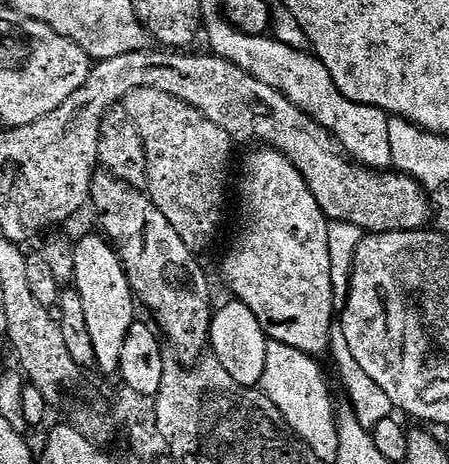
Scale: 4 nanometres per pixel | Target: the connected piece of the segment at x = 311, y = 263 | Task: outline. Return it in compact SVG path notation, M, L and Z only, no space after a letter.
M266 146L260 147L255 151L259 152L253 153L243 164L244 184L239 188L239 241L228 250L227 257L223 260L223 280L231 287L231 292L235 295L232 297L238 303L249 306L249 310L253 310L257 322L261 322L263 333L267 335L268 341L284 344L285 346L293 346L293 350L301 350L307 356L319 358L322 357L322 352L326 353L331 347L333 339L331 319L334 316L336 319L337 316L335 280L331 277L331 252L333 252L333 245L329 242L329 221L327 215L321 210L321 206L317 206L317 198L313 198L313 190L309 190L301 170L297 170L297 166L293 166L293 162L289 162L289 158L285 158L285 154L281 154L275 148Z

